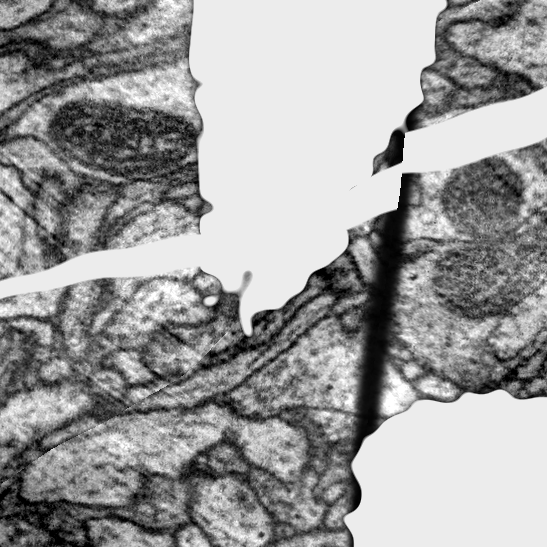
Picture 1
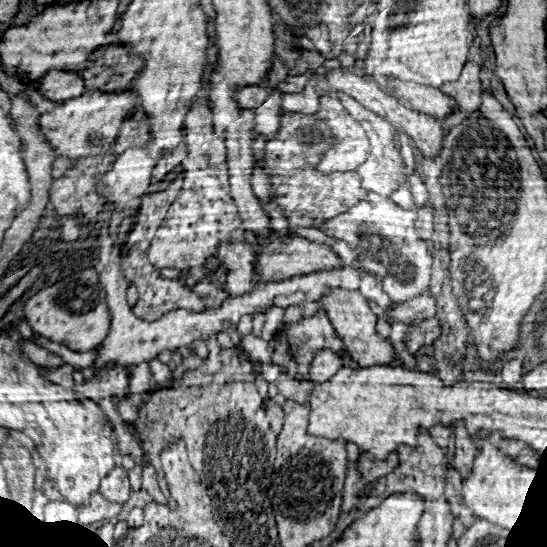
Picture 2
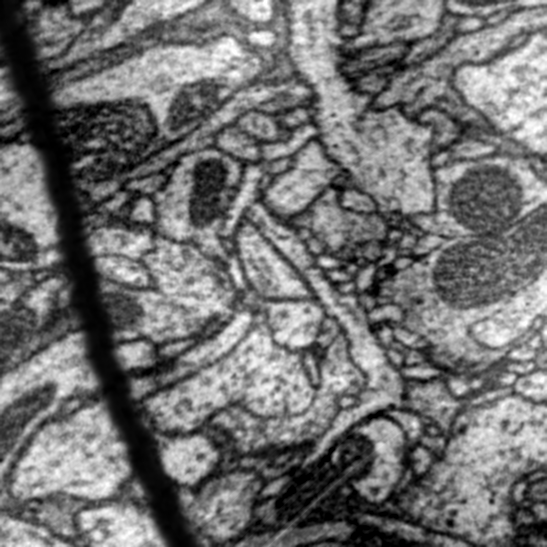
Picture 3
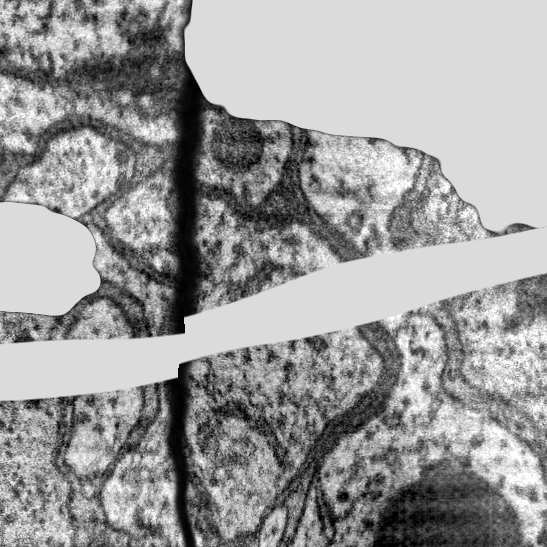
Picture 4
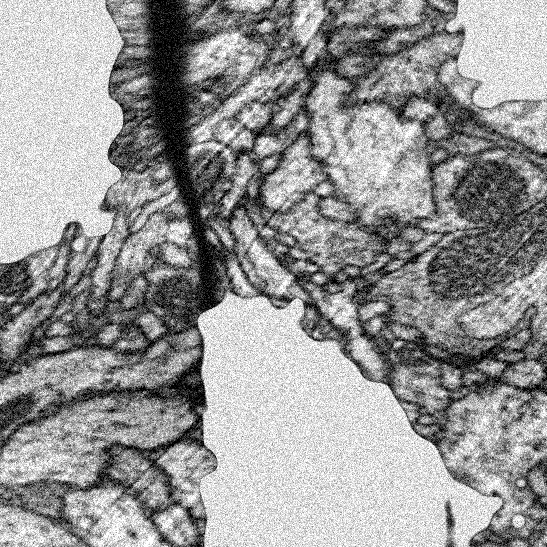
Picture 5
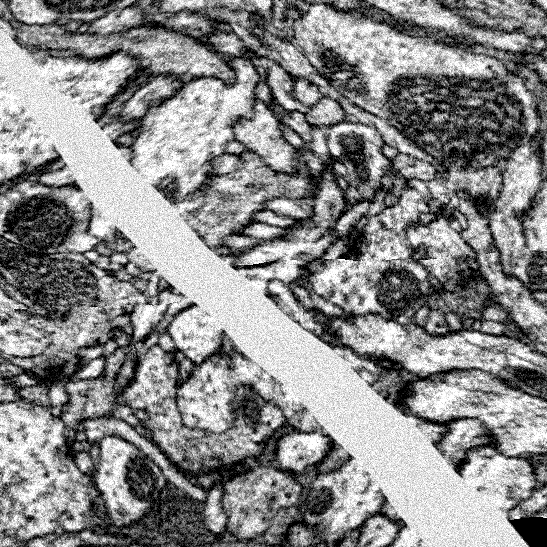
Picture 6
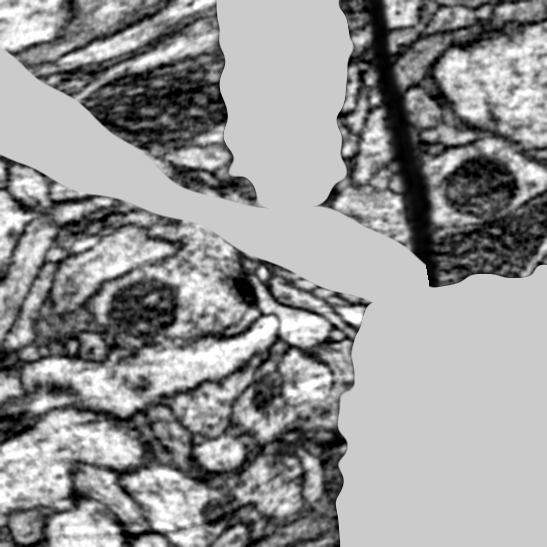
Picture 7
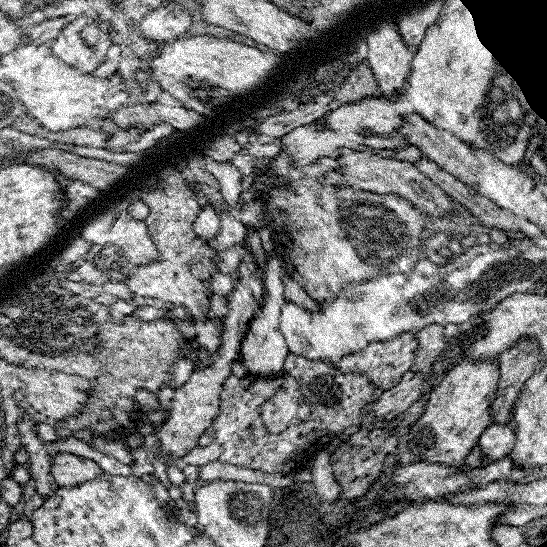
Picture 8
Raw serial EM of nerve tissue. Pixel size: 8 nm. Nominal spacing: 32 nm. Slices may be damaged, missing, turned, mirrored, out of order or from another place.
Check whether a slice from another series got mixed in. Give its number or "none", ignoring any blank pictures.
4

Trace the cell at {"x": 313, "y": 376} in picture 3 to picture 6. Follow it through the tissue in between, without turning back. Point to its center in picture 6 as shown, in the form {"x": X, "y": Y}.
{"x": 185, "y": 368}

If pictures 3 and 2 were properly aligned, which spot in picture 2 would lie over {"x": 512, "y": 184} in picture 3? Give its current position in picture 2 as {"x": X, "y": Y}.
{"x": 311, "y": 516}

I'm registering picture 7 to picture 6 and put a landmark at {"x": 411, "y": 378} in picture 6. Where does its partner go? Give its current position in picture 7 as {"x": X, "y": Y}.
{"x": 137, "y": 418}

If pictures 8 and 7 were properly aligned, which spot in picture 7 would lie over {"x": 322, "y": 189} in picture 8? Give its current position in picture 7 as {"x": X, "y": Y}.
{"x": 176, "y": 256}

